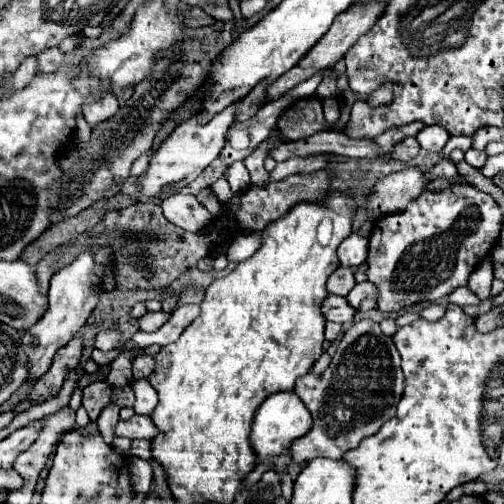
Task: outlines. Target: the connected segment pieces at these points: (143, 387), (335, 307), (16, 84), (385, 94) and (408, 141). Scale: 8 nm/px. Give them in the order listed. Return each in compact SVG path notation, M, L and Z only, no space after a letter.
M135 379L135 381L131 383L131 387L133 387L135 397L137 397L135 407L133 407L135 413L149 415L149 413L155 409L155 405L157 405L157 391L149 385L147 379Z
M327 295L325 303L323 303L323 315L327 321L335 321L335 323L351 323L355 317L353 307L349 305L349 301L345 297L339 295Z
M27 57L21 67L15 71L15 79L13 79L13 89L23 89L37 73L37 57Z
M385 81L377 91L367 95L367 105L369 107L383 107L389 101L393 101L393 83L391 81Z
M405 137L403 141L399 141L399 143L393 145L393 149L389 151L389 155L393 159L399 159L399 161L409 161L409 159L413 159L419 153L419 149L421 147L419 147L417 137Z

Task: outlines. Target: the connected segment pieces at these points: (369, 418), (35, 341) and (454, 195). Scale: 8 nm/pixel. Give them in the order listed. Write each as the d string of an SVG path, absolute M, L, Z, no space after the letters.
M363 319L353 323L345 331L327 371L319 379L307 373L295 385L295 393L313 417L313 427L305 437L293 441L293 461L311 461L315 457L341 459L349 449L355 449L361 439L377 433L381 425L395 415L397 401L403 393L399 361L401 357L393 339L383 335L375 321Z
M83 251L75 257L73 263L69 263L67 267L61 267L51 277L49 309L47 309L45 317L41 317L41 321L37 325L33 325L33 329L27 329L23 333L23 345L25 345L25 353L29 357L29 365L31 365L29 379L41 377L47 373L57 349L67 345L71 341L71 337L85 325L87 317L93 313L95 305L99 303L99 295L103 291L95 269L97 269L95 255Z
M451 183L443 191L425 191L405 211L379 217L373 223L367 257L367 279L379 287L377 309L397 313L423 301L433 303L449 295L453 289L467 285L473 269L497 247L501 229L503 215L495 199L469 183Z

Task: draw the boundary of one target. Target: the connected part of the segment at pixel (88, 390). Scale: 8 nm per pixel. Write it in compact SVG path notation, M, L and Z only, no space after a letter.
M97 381L97 383L91 383L89 387L85 387L83 405L85 405L91 419L97 419L101 409L109 401L111 401L111 385L107 381Z

